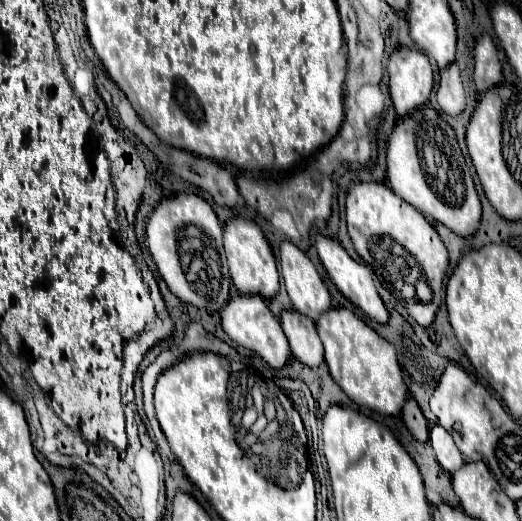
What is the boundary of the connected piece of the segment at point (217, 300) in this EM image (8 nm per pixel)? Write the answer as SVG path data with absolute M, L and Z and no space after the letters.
M194 193L160 201L146 223L146 239L162 279L180 301L208 311L228 303L232 281L222 249L222 225L208 201Z

